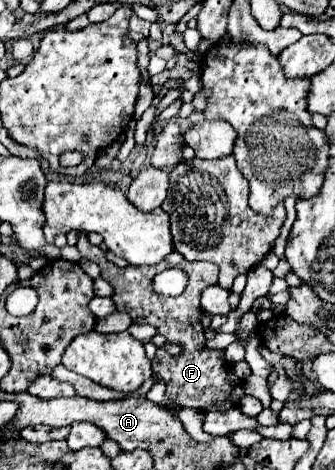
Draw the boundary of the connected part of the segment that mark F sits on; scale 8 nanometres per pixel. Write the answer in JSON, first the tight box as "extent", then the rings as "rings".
{"extent":[77,233,245,411],"rings":[[[85,233],[79,235],[77,249],[79,249],[81,257],[97,263],[101,267],[101,277],[113,285],[113,289],[115,289],[113,301],[115,301],[117,311],[129,313],[133,323],[153,325],[157,329],[157,333],[165,337],[165,343],[181,345],[181,353],[177,357],[173,357],[163,348],[158,348],[157,361],[153,363],[153,373],[159,379],[167,381],[167,395],[177,397],[177,401],[185,407],[193,407],[193,409],[201,409],[201,411],[223,411],[223,409],[237,407],[241,403],[241,397],[245,395],[243,381],[235,377],[231,365],[227,367],[225,353],[205,347],[205,335],[203,335],[203,325],[201,325],[201,315],[203,315],[201,293],[205,287],[217,283],[219,271],[217,271],[215,263],[183,261],[183,269],[189,273],[189,285],[187,285],[185,293],[179,297],[163,297],[151,289],[151,277],[157,271],[163,271],[163,267],[167,267],[165,263],[157,265],[157,267],[139,267],[137,277],[131,277],[131,275],[125,275],[127,269],[121,269],[121,267],[113,265],[111,261],[107,261],[103,249],[91,245]]]}

